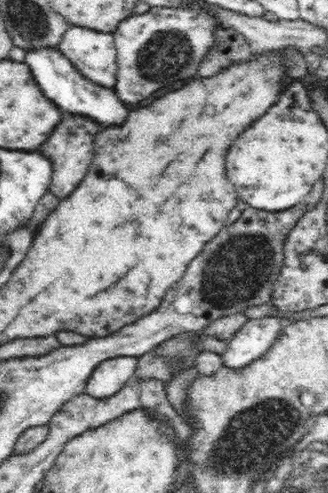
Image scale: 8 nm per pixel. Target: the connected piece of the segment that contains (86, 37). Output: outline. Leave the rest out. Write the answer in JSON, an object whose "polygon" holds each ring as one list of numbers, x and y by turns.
{"polygon":[[70,25,58,47,91,82,113,89,117,83,117,51,110,32]]}

